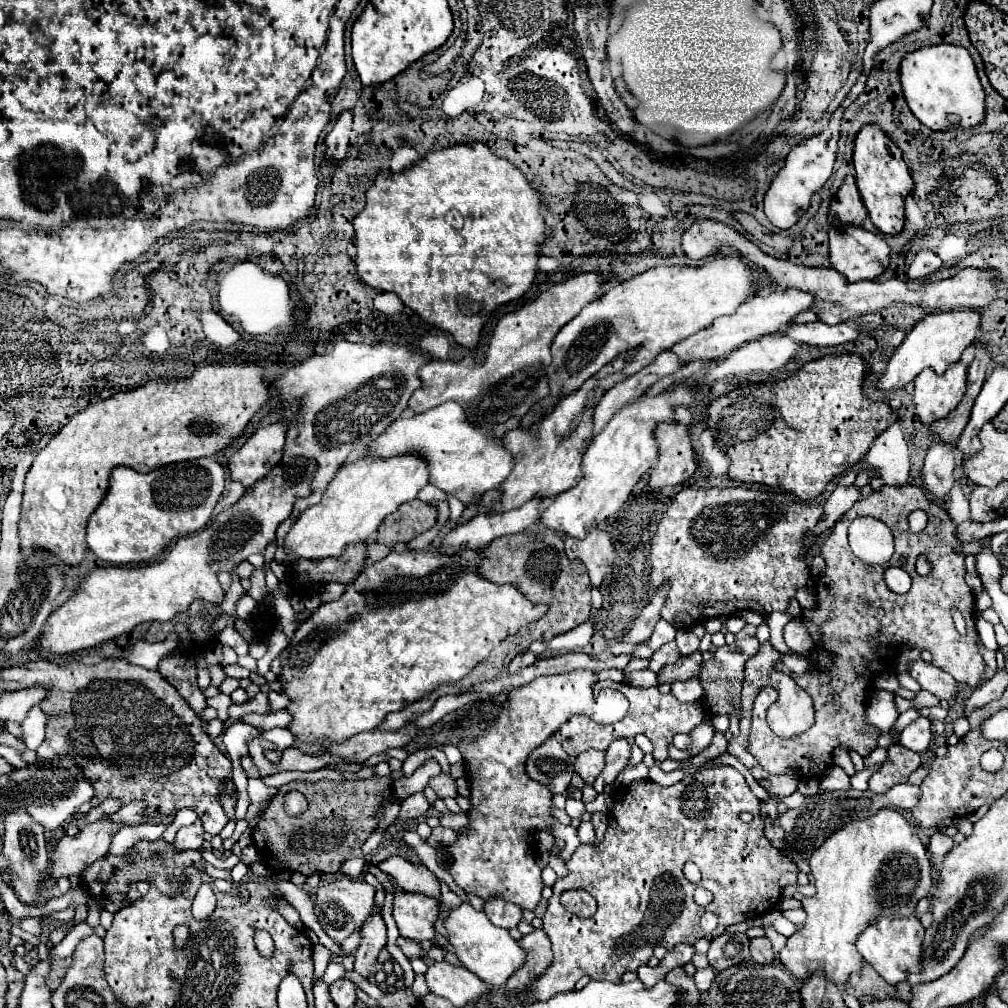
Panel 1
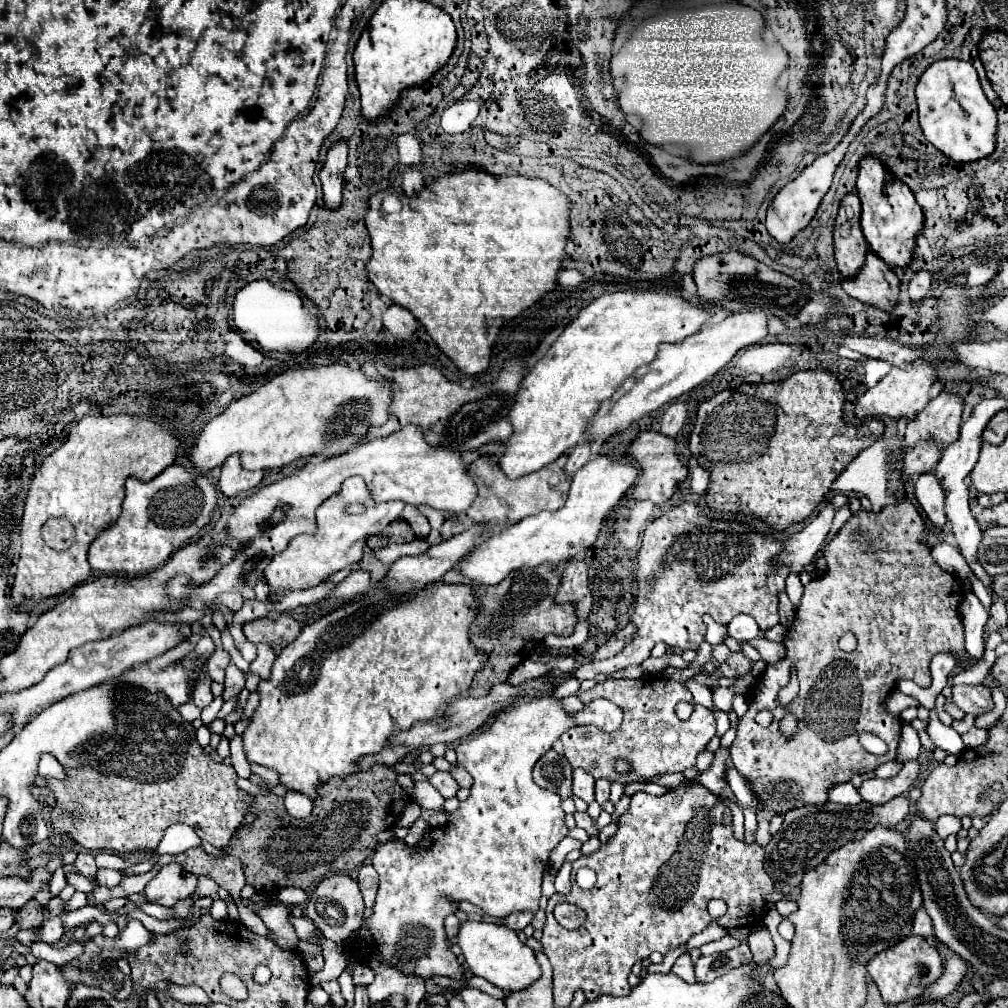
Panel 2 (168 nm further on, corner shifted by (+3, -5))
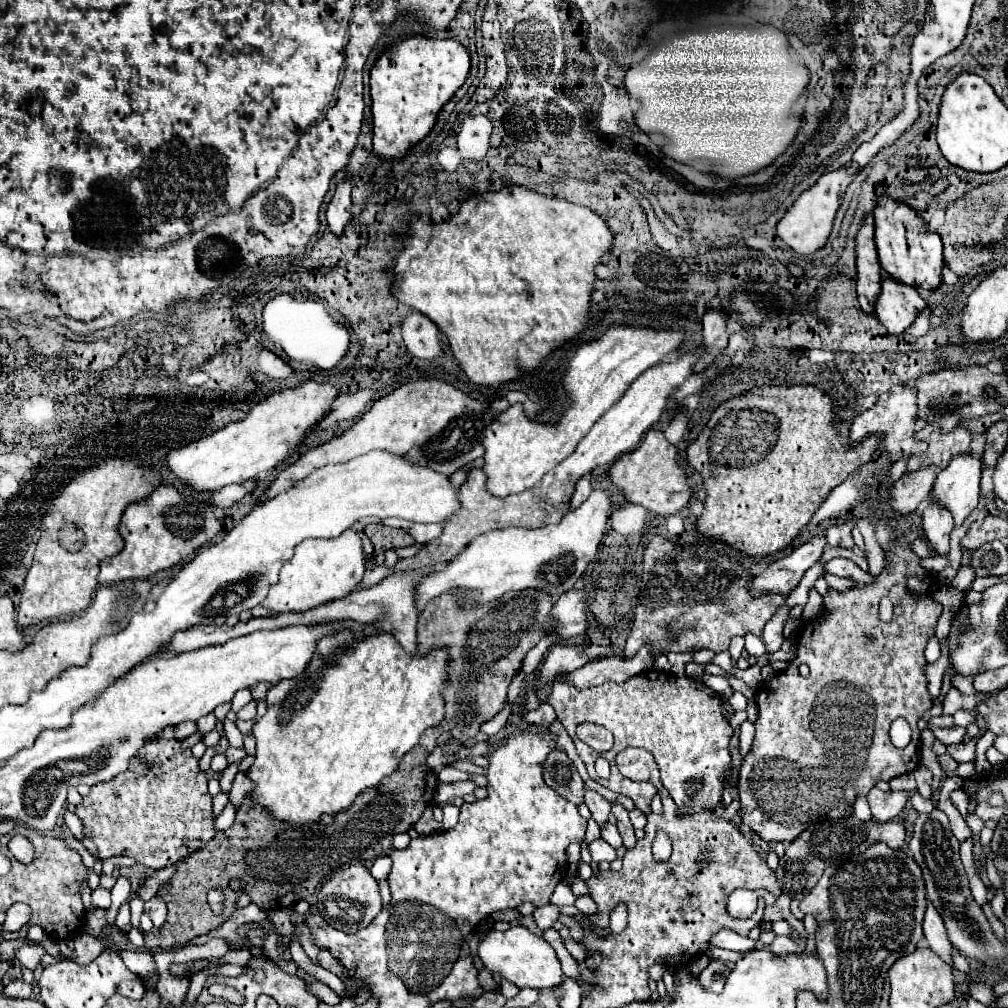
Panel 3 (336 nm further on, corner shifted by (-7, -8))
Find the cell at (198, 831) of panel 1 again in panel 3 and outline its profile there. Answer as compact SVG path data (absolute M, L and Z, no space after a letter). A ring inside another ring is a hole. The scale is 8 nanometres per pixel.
M157 894L153 896L149 902L145 902L145 912L151 914L151 920L155 926L161 926L165 922L167 916L167 904L163 902L163 898Z

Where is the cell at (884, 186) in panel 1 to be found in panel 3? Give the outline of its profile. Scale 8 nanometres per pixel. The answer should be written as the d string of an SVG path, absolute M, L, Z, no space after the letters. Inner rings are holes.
M879 198L873 216L875 216L875 244L881 268L903 284L925 290L937 288L941 282L941 266L943 266L943 244L939 234L929 232L923 218L915 210L911 210L911 206L891 202L891 198Z

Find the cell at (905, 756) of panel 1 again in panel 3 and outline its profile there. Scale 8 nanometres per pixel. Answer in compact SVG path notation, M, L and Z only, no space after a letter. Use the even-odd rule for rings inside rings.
M873 788L867 794L867 800L869 800L873 816L879 822L887 822L887 820L893 820L903 810L905 802L909 800L909 792L905 792L905 790L881 792L879 788Z

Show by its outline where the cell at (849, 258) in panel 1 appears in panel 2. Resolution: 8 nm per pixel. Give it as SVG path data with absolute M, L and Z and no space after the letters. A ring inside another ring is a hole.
M869 251L865 267L861 267L859 277L849 281L843 279L841 287L857 301L879 307L887 313L899 303L899 279L893 269L889 269L877 255Z

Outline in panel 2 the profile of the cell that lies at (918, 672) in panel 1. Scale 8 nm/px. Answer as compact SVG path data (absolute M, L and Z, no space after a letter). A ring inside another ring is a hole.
M955 685L953 701L957 703L959 709L971 715L989 713L993 709L991 689L987 685Z

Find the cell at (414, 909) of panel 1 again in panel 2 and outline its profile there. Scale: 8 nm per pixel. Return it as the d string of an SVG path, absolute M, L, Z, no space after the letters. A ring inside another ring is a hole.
M543 695L539 699L521 699L515 707L499 713L493 723L477 731L473 737L467 737L455 745L457 763L473 777L471 795L459 803L447 825L429 829L413 847L401 839L391 839L381 843L373 853L371 865L379 873L379 891L373 915L365 921L365 927L369 929L370 946L367 942L357 943L361 957L365 955L365 949L370 947L373 949L373 957L379 957L381 963L391 965L405 975L417 975L423 981L429 981L437 975L463 979L463 969L457 957L449 951L443 925L445 917L457 911L459 901L479 905L487 915L493 917L507 917L517 911L539 909L541 881L549 865L549 855L557 843L567 837L569 829L565 825L561 797L537 787L531 779L531 771L537 759L547 753L553 743L573 725L595 725L603 731L615 731L621 721L617 721L617 707L611 701L593 701L577 715L567 715L561 707L561 701L555 701L551 695Z

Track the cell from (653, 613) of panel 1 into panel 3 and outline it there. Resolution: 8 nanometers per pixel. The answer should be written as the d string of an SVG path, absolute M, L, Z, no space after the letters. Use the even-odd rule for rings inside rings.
M557 644L549 650L543 666L541 666L541 678L551 678L559 672L571 672L581 666L585 666L589 660L597 660L597 656L587 656L587 660L579 660L571 648L563 648L563 644Z

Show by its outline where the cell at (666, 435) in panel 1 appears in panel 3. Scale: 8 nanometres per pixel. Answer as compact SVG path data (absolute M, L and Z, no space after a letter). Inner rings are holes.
M649 430L639 446L627 454L623 454L609 470L611 482L625 494L625 498L633 504L641 504L653 514L665 516L679 512L691 498L691 486L683 468L679 466L679 450L669 444L659 430Z

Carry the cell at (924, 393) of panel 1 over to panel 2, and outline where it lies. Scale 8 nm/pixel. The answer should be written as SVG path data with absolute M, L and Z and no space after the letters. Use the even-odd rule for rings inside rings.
M941 391L939 397L927 403L923 411L919 411L909 423L903 439L903 451L909 451L919 441L935 441L939 447L947 447L949 443L959 439L963 403L957 395Z

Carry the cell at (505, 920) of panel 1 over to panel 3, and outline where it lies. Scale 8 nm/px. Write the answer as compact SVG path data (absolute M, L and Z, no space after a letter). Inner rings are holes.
M549 904L549 906L537 908L537 910L535 910L531 916L533 916L535 924L537 924L541 930L545 930L545 928L551 928L551 926L553 926L553 922L557 920L557 916L559 916L559 906L553 906L553 904Z

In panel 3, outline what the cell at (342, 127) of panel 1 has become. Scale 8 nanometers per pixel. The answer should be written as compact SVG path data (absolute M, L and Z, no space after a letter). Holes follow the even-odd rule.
M345 178L337 182L335 194L327 206L327 222L333 234L341 234L351 216L351 182Z

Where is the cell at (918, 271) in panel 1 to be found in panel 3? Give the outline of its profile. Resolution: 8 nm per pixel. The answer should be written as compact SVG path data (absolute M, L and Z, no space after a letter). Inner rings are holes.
M931 308L921 310L921 312L917 314L917 318L915 318L915 322L907 328L907 332L909 332L911 336L923 336L923 334L927 334L929 326L931 326Z

